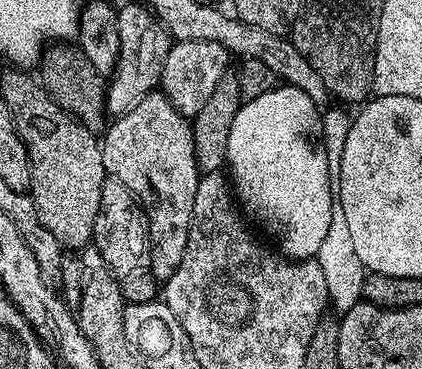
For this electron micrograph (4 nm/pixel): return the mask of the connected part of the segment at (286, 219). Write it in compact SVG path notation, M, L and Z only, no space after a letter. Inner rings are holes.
M279 84L271 92L263 92L263 96L242 101L231 123L231 136L227 136L225 160L236 201L267 233L281 237L280 253L289 260L316 259L335 219L335 178L329 175L331 161L322 141L322 115L318 103L306 92Z

